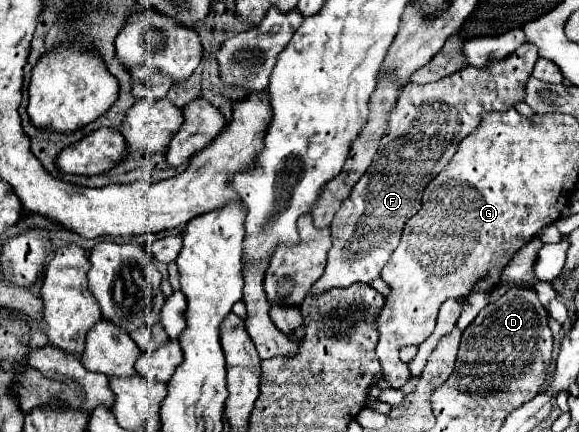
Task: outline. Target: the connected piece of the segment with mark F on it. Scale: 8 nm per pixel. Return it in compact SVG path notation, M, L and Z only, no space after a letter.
M525 43L519 47L513 55L505 59L495 59L487 67L465 67L459 69L443 79L415 85L407 83L399 99L389 113L389 123L385 129L385 135L381 137L379 151L369 167L369 171L355 183L349 197L343 201L341 209L337 211L333 223L331 223L331 239L333 247L327 253L327 267L325 273L311 285L313 295L321 295L333 287L349 287L357 281L369 283L373 279L381 277L381 267L389 261L389 255L397 249L397 243L401 239L401 231L405 223L419 211L421 207L421 195L427 187L427 183L451 161L451 155L455 155L457 145L461 139L465 139L469 133L473 133L487 111L507 111L517 101L523 101L525 95L525 83L533 71L535 61L539 59L537 47L531 43Z

